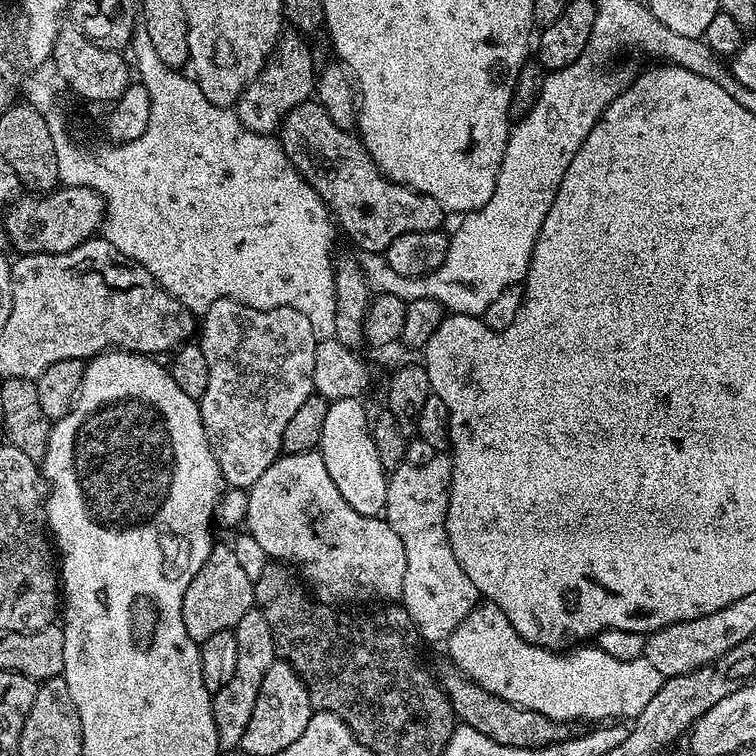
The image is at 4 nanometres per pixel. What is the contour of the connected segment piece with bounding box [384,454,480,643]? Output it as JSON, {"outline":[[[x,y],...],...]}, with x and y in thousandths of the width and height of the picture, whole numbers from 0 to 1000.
{"outline":[[[574,601],[567,611],[558,614],[536,611],[517,623],[512,640],[508,685],[530,713],[537,729],[537,766],[533,770],[533,786],[529,792],[532,802],[540,811],[546,829],[553,831],[561,845],[583,851],[591,848],[607,823],[611,823],[616,812],[630,803],[635,787],[631,776],[622,769],[622,765],[616,763],[615,755],[601,738],[594,709],[590,706],[589,680],[593,673],[598,610],[591,602],[582,602],[587,601]]]}

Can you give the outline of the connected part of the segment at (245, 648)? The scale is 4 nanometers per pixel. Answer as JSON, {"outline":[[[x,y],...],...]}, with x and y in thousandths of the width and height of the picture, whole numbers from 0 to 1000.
{"outline":[[[341,807],[320,812],[320,823],[311,828],[313,841],[313,880],[304,902],[294,907],[280,922],[283,939],[283,960],[288,966],[288,981],[292,991],[316,991],[320,971],[325,971],[325,960],[331,956],[331,943],[336,939],[336,929],[341,929],[341,913],[347,907],[347,897],[352,897],[352,886],[368,872],[362,854],[362,839],[357,839],[357,823]]]}

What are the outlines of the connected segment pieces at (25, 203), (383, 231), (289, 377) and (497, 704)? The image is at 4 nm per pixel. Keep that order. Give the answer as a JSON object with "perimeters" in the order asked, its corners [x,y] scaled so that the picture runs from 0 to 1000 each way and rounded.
{"perimeters":[[[[75,247],[57,257],[32,257],[9,271],[11,282],[3,286],[15,327],[22,335],[82,336],[108,325],[123,316],[138,295],[138,265],[118,249]]],[[[417,131],[389,140],[376,153],[368,184],[378,209],[384,209],[397,234],[422,257],[448,306],[451,302],[478,328],[478,335],[507,336],[526,310],[578,304],[590,290],[587,275],[573,259],[549,254],[507,233],[475,179],[440,161]]],[[[294,396],[283,399],[267,415],[267,433],[262,439],[262,454],[267,468],[272,468],[272,489],[278,489],[278,501],[272,504],[272,521],[267,521],[263,529],[265,552],[267,553],[267,563],[272,569],[272,579],[278,585],[278,595],[283,601],[283,606],[288,611],[288,622],[291,623],[292,636],[303,647],[319,646],[329,647],[336,638],[341,638],[341,632],[347,632],[347,627],[352,627],[352,622],[357,622],[361,611],[373,601],[373,573],[384,558],[384,552],[394,542],[394,537],[399,537],[399,532],[405,532],[405,526],[415,522],[415,463],[418,462],[418,443],[410,431],[410,421],[405,421],[405,415],[399,415],[388,407],[332,407],[313,397]]],[[[587,876],[579,888],[582,909],[593,919],[598,938],[603,940],[607,956],[632,966],[632,971],[643,971],[643,976],[653,976],[653,981],[664,981],[664,987],[681,989],[721,989],[753,978],[759,964],[755,956],[745,952],[729,952],[722,944],[712,944],[706,939],[696,939],[684,931],[669,929],[669,923],[659,923],[659,918],[648,918],[632,902],[615,894],[602,878]]]]}

